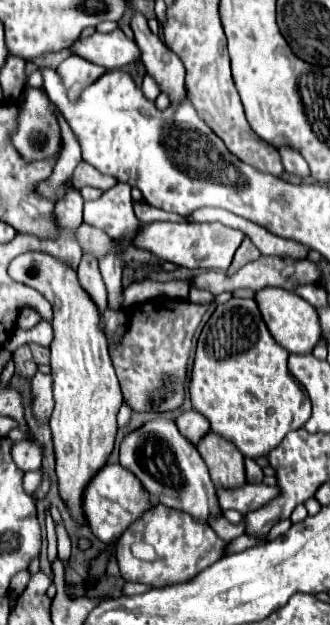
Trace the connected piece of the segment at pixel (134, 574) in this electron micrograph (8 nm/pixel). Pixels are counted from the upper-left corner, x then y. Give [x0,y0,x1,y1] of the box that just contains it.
[116,503,228,589]

